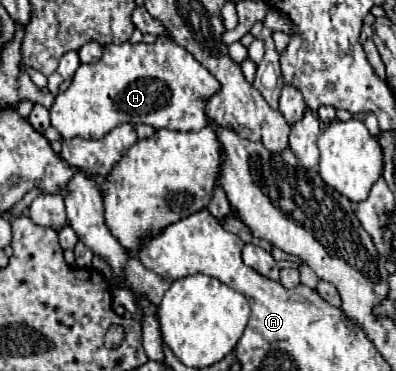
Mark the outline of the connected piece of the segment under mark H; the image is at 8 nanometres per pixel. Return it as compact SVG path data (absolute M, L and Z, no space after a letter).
M160 35L152 45L140 43L122 43L122 45L106 45L104 55L94 65L80 65L70 87L60 91L54 97L50 107L50 123L62 135L62 139L72 137L104 137L112 127L120 123L146 123L154 129L176 129L176 131L200 131L208 125L208 117L204 113L204 103L210 95L218 91L218 81L202 67L184 47L176 45L170 37Z

